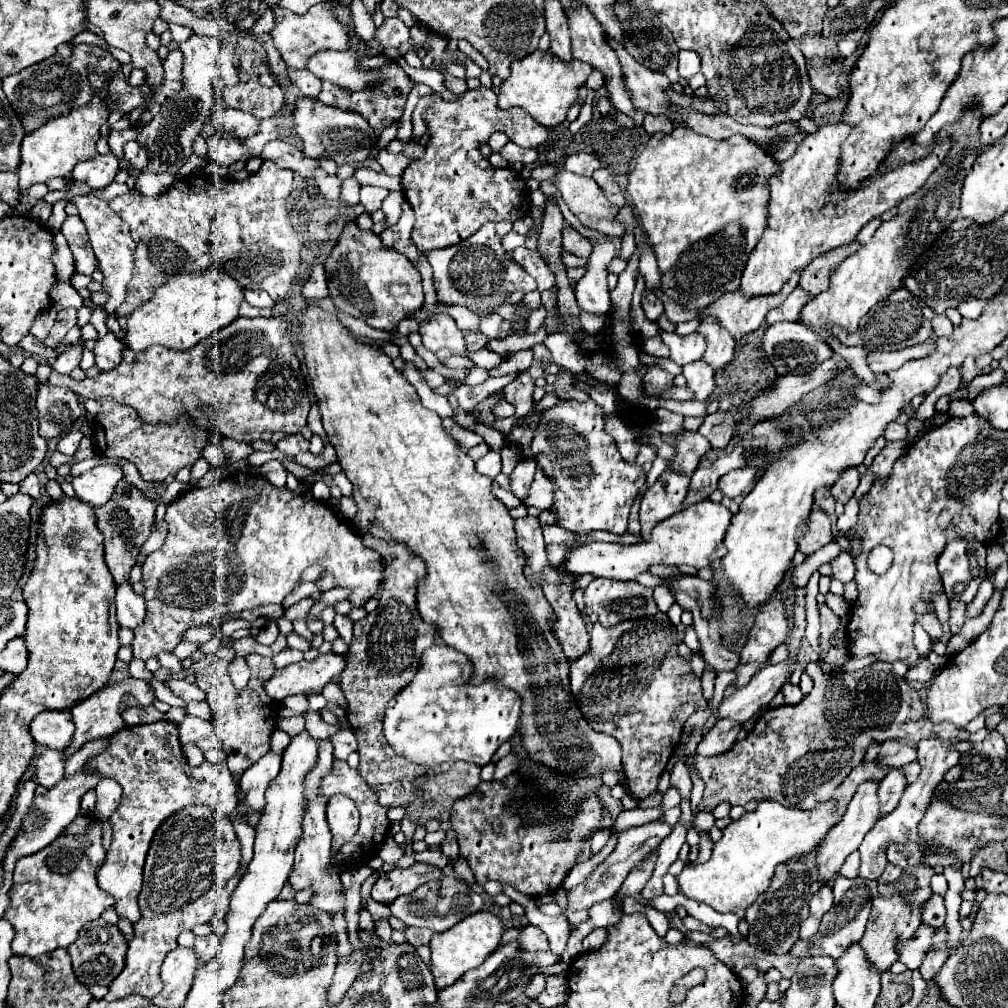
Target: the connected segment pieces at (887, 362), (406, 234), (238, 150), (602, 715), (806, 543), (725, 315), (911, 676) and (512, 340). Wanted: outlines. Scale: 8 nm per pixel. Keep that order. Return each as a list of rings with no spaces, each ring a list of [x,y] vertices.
[[[929,339],[923,345],[915,345],[911,349],[901,349],[901,351],[895,351],[895,353],[879,353],[879,351],[869,353],[867,363],[869,363],[873,373],[889,373],[893,369],[899,369],[905,361],[925,357],[931,351],[933,351],[933,339]]]
[[[404,199],[402,206],[405,207],[403,207],[403,213],[401,213],[397,225],[391,227],[391,229],[387,229],[387,231],[383,231],[379,237],[381,237],[383,247],[395,249],[395,251],[407,255],[407,259],[415,265],[415,261],[423,255],[423,251],[419,251],[419,249],[413,245],[413,241],[411,241],[415,213],[413,213],[413,209],[411,209],[411,206],[406,199]]]
[[[209,137],[207,139],[207,159],[219,165],[229,167],[231,163],[239,161],[239,159],[249,159],[247,147],[241,145],[241,141],[237,139],[225,139],[225,137]]]
[[[657,611],[653,617],[623,621],[611,629],[595,623],[591,629],[591,651],[571,663],[571,691],[587,723],[605,735],[617,739],[623,747],[623,775],[633,799],[645,799],[657,791],[657,781],[683,735],[683,723],[699,709],[707,709],[701,693],[701,681],[693,675],[691,665],[677,653],[677,631],[669,617]]]
[[[811,513],[809,531],[807,531],[807,535],[797,537],[797,547],[801,553],[811,555],[831,541],[833,541],[831,519],[821,519],[821,513]]]
[[[795,273],[795,277],[791,277],[791,281],[787,281],[787,285],[783,285],[783,289],[771,297],[743,297],[739,289],[723,293],[711,307],[707,307],[707,315],[717,317],[719,323],[733,335],[733,339],[739,339],[745,333],[755,331],[765,321],[765,315],[779,307],[797,287],[797,283],[799,273]]]
[[[927,658],[921,659],[919,666],[911,668],[907,671],[905,679],[907,681],[925,682],[931,680],[931,677],[934,678],[937,674],[937,668],[927,661]]]
[[[540,327],[539,330],[535,333],[535,335],[533,334],[521,335],[513,333],[512,335],[502,340],[492,339],[488,343],[487,348],[503,356],[522,349],[531,348],[536,344],[540,344],[542,343],[545,336],[546,336],[545,329],[543,327]]]

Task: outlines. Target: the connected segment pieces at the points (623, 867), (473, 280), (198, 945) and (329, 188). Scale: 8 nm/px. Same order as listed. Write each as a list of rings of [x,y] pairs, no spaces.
[[[657,819],[653,823],[647,823],[647,825],[641,825],[641,827],[631,827],[627,831],[623,831],[617,839],[617,845],[613,849],[613,853],[583,881],[579,883],[577,887],[573,887],[571,891],[567,891],[567,907],[571,911],[579,911],[579,909],[589,909],[593,903],[599,903],[599,901],[605,901],[605,899],[611,899],[621,883],[625,881],[625,877],[631,873],[631,869],[635,865],[639,865],[639,861],[643,861],[653,849],[659,847],[659,843],[669,837],[673,831],[673,825],[667,825],[665,821]]]
[[[485,223],[477,233],[467,241],[427,253],[427,261],[433,269],[433,285],[437,297],[443,305],[463,305],[463,307],[481,307],[479,317],[487,317],[485,307],[501,305],[507,295],[515,291],[535,291],[535,279],[523,273],[509,253],[503,249],[501,239],[495,233],[495,223]]]
[[[207,935],[207,937],[197,937],[193,943],[193,949],[197,953],[197,963],[209,963],[217,953],[219,953],[219,937],[217,935]]]
[[[325,175],[323,179],[317,181],[317,187],[321,189],[325,199],[339,199],[339,191],[341,191],[341,181],[337,177]]]

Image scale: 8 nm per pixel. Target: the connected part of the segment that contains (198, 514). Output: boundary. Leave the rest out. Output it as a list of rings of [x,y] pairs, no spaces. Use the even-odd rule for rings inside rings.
[[[253,477],[245,481],[223,479],[211,487],[189,489],[183,497],[169,503],[165,521],[169,523],[169,535],[161,549],[153,551],[143,563],[143,585],[147,617],[133,633],[133,657],[151,659],[163,651],[173,651],[181,641],[183,633],[191,627],[207,625],[217,617],[241,613],[245,609],[259,607],[263,603],[281,605],[299,581],[305,567],[321,563],[325,571],[331,571],[341,587],[351,589],[349,601],[361,607],[373,597],[381,583],[383,559],[377,551],[363,545],[361,537],[331,511],[323,501],[317,501],[311,487],[301,485],[295,491],[287,487],[277,489],[265,477]]]

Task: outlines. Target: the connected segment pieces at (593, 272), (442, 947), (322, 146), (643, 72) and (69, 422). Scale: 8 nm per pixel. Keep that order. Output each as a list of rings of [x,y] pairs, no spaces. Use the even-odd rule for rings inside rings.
[[[611,239],[591,241],[591,245],[593,245],[593,253],[589,255],[585,275],[577,283],[575,297],[581,309],[605,315],[611,305],[609,289],[607,289],[607,275],[609,275],[607,267],[615,257],[615,245]]]
[[[489,911],[473,913],[473,917],[465,917],[463,921],[459,921],[459,925],[453,925],[451,929],[447,929],[443,933],[435,933],[429,943],[429,947],[431,947],[431,973],[435,977],[435,987],[437,989],[449,987],[463,973],[479,967],[487,959],[487,955],[491,955],[497,949],[501,935],[503,935],[503,925],[501,925],[499,917]]]
[[[299,97],[295,101],[293,121],[297,135],[303,139],[303,153],[307,153],[307,157],[315,157],[315,159],[325,157],[325,159],[333,159],[339,165],[359,163],[369,155],[369,151],[377,143],[371,125],[359,113],[343,111],[339,107],[327,107],[311,97]]]
[[[603,33],[603,37],[611,45],[611,49],[615,49],[615,53],[619,55],[627,93],[631,93],[631,101],[635,101],[635,109],[641,109],[641,111],[651,113],[651,115],[669,113],[671,103],[669,103],[667,95],[663,93],[663,89],[671,87],[667,77],[663,77],[663,73],[655,73],[655,71],[639,65],[625,51],[625,47],[615,45],[615,41],[611,41],[611,37],[607,37],[607,33]]]
[[[49,383],[39,385],[35,407],[39,411],[39,435],[45,439],[67,433],[83,417],[77,395],[67,387],[51,387]]]

